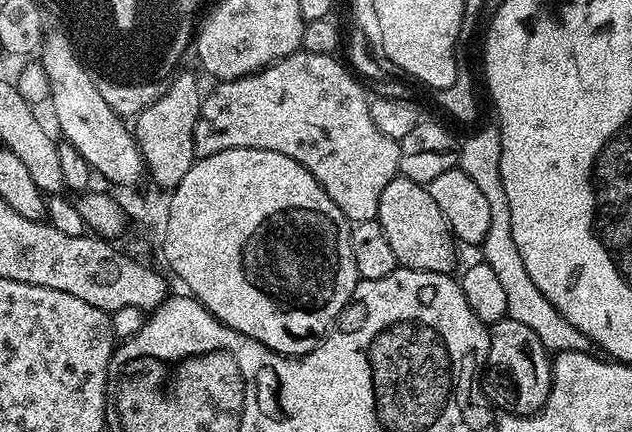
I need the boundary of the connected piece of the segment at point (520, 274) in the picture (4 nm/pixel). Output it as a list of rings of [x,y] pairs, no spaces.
[[[490,123],[483,129],[475,131],[471,137],[461,138],[458,150],[457,168],[468,175],[480,187],[484,199],[488,199],[488,207],[492,211],[492,223],[488,226],[488,235],[484,235],[480,246],[481,260],[497,275],[504,286],[508,307],[506,316],[516,319],[516,323],[524,323],[524,327],[531,327],[546,351],[552,355],[580,350],[587,352],[592,343],[580,331],[544,299],[540,287],[532,283],[528,270],[524,267],[524,259],[520,259],[520,251],[516,247],[516,239],[512,239],[512,211],[508,211],[508,195],[504,195],[504,183],[500,179],[500,131],[497,124]]]

